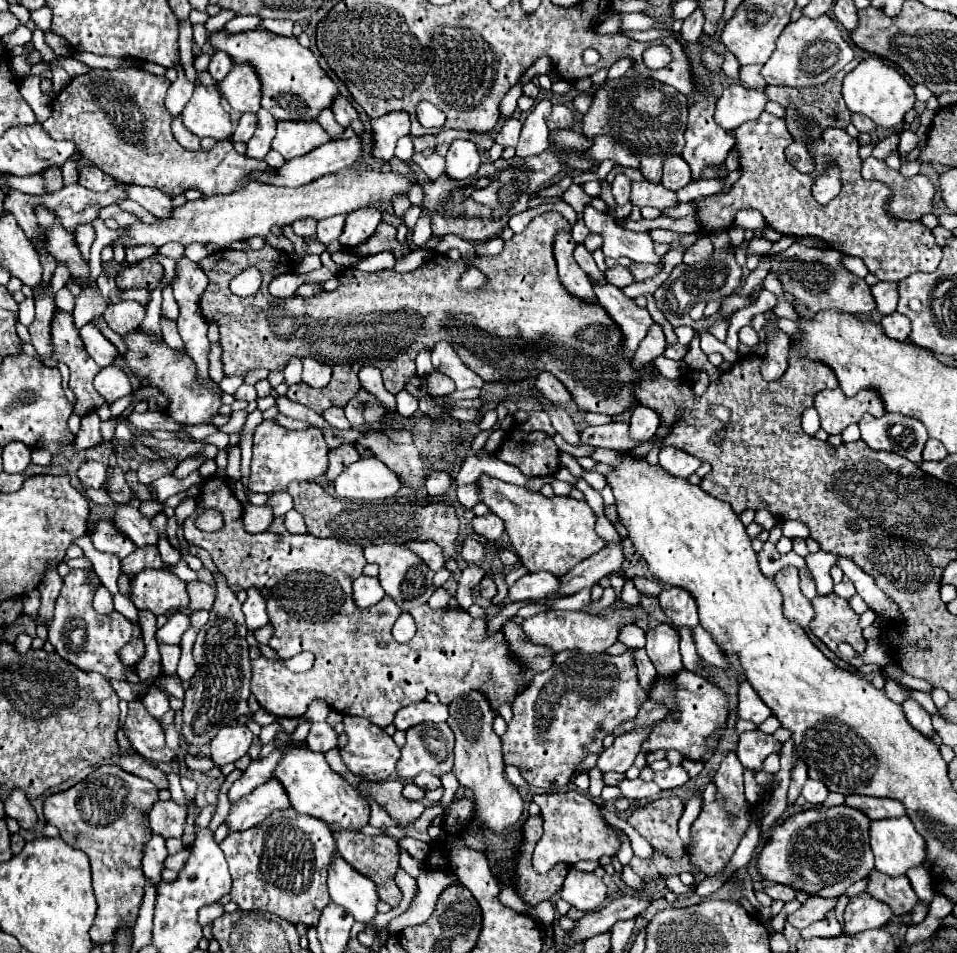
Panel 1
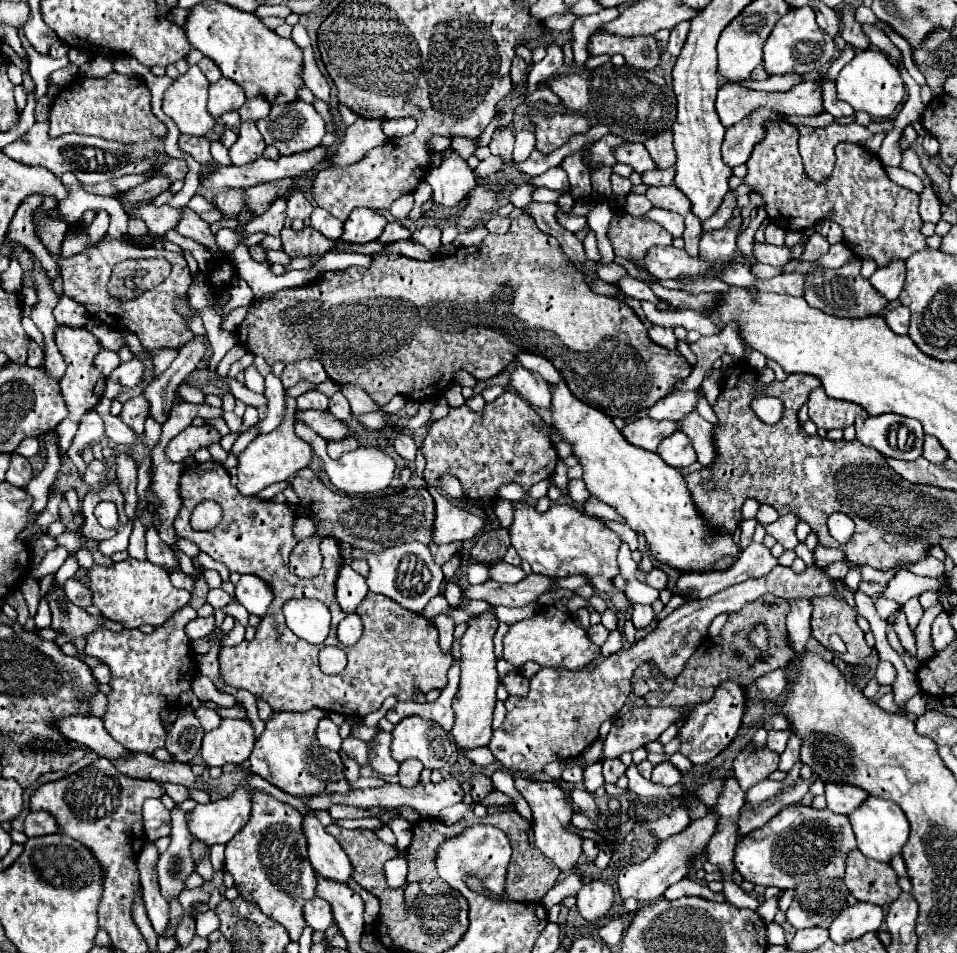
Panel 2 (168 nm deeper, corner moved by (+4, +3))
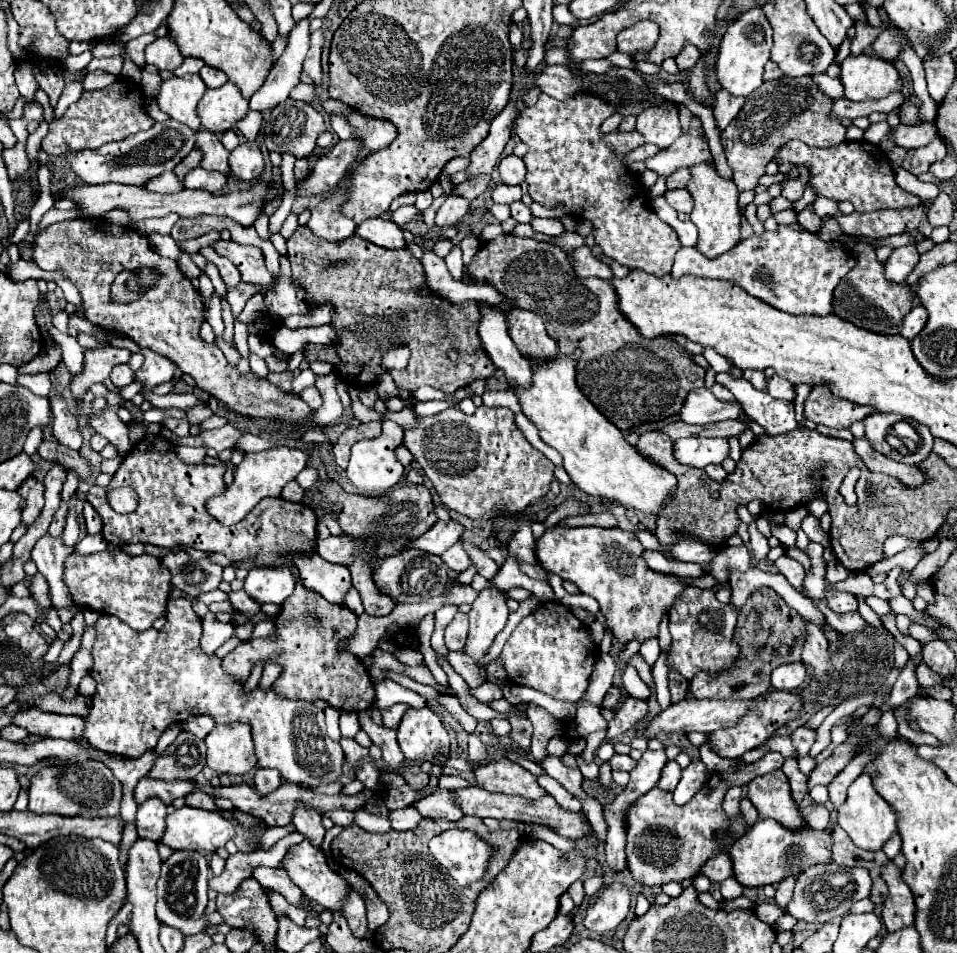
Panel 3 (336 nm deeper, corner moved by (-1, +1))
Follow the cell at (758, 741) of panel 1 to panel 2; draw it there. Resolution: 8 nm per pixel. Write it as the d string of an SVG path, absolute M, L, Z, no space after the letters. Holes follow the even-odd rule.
M751 744L735 758L735 764L733 764L733 770L735 770L735 778L737 778L737 782L739 782L739 786L747 792L751 786L755 786L757 782L761 782L761 780L765 780L771 772L775 772L777 770L777 764L779 764L779 754L775 754L775 752L771 752L769 748L763 748L763 750L757 750L757 752L753 752L751 750Z

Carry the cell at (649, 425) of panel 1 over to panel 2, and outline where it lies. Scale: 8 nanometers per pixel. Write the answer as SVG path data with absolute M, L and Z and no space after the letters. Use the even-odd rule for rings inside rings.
M699 390L693 392L673 392L659 400L651 410L649 416L655 420L681 420L687 414L697 410L697 400L699 400Z

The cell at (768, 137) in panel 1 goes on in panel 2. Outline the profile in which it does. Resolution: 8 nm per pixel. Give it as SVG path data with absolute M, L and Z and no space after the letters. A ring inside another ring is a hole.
M769 122L767 136L753 150L753 154L747 162L749 172L743 178L745 184L753 186L753 192L759 192L765 196L767 214L777 226L783 226L785 230L803 232L809 226L813 226L829 216L831 222L837 222L843 228L843 244L847 244L857 258L873 258L877 262L877 266L889 264L891 260L907 260L911 254L915 254L927 246L925 236L921 234L923 220L917 212L919 196L915 192L891 182L881 160L875 154L867 152L865 146L859 146L853 142L839 144L835 148L837 160L831 176L823 184L817 184L803 170L803 162L801 162L801 156L797 150L797 138L799 138L799 132L793 124Z

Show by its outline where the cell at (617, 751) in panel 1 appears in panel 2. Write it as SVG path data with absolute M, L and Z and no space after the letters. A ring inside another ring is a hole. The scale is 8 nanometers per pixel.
M633 706L613 720L611 732L603 742L603 754L619 758L623 752L633 752L647 742L657 740L671 724L683 722L689 716L689 710L689 706Z

